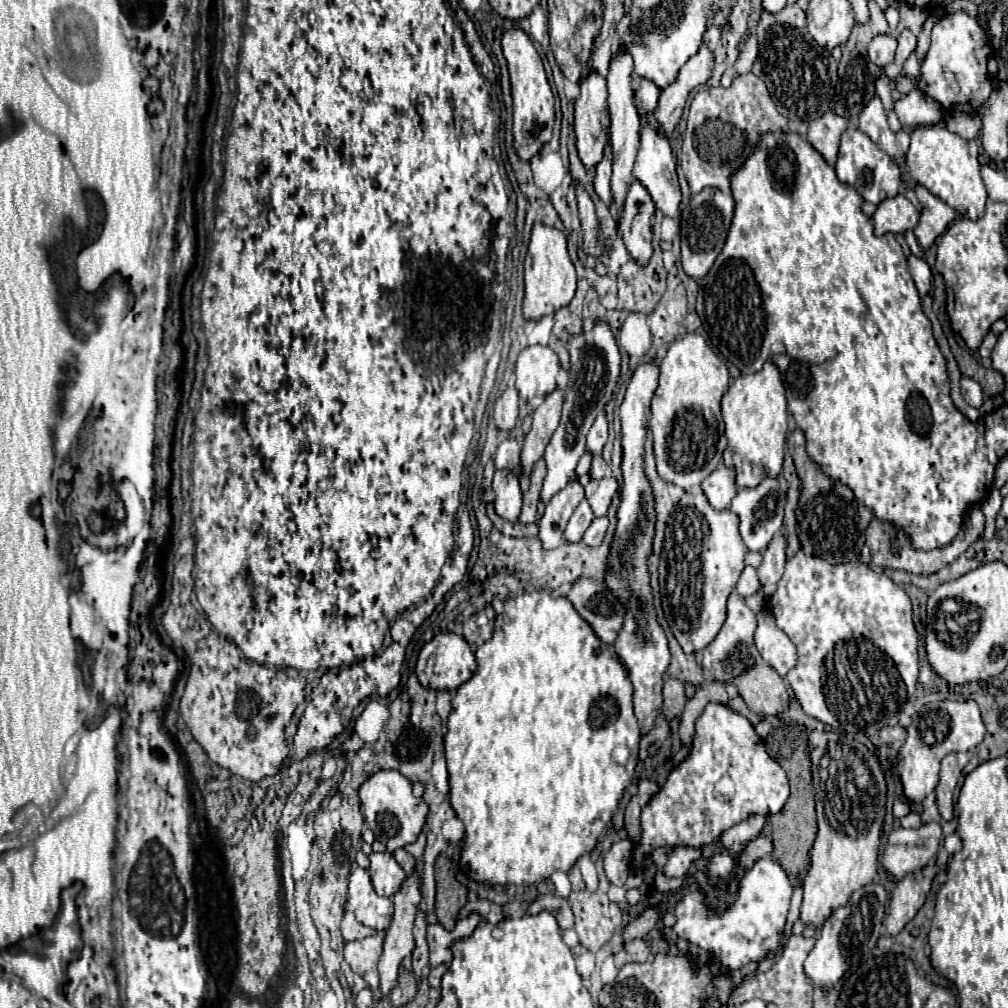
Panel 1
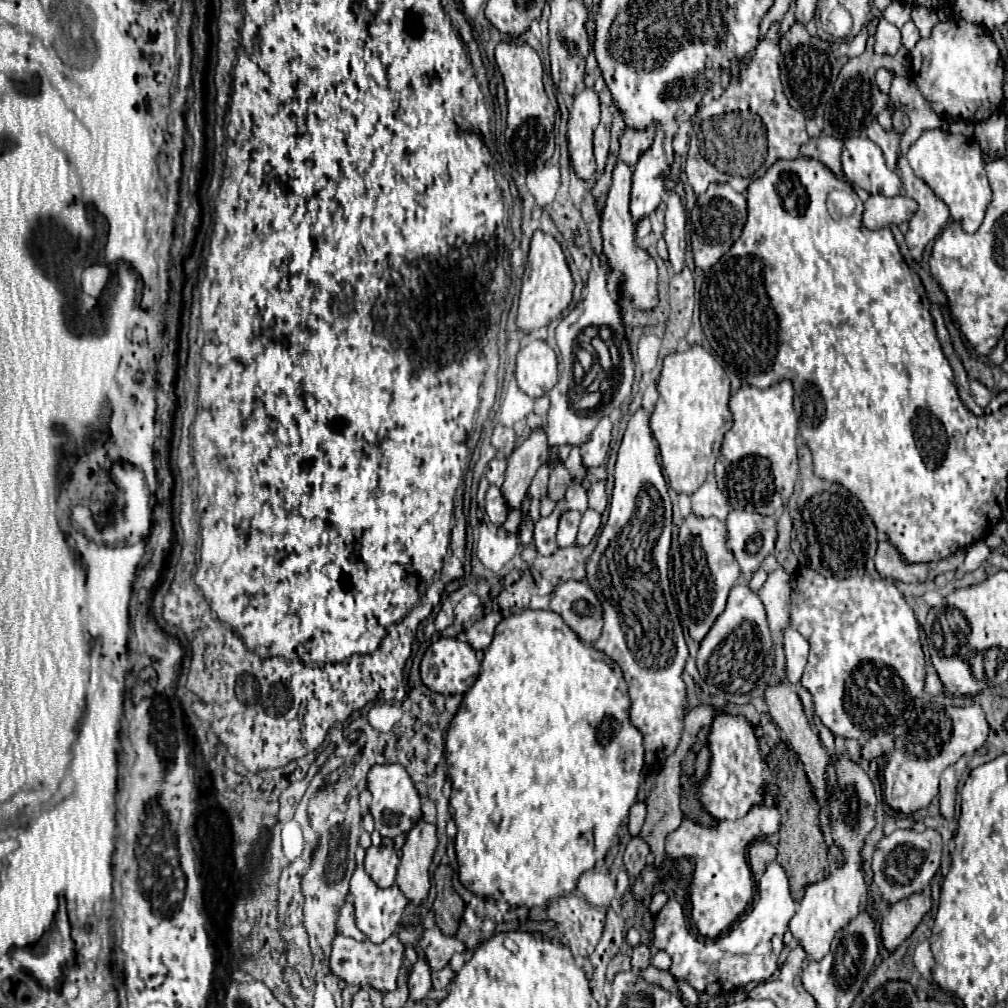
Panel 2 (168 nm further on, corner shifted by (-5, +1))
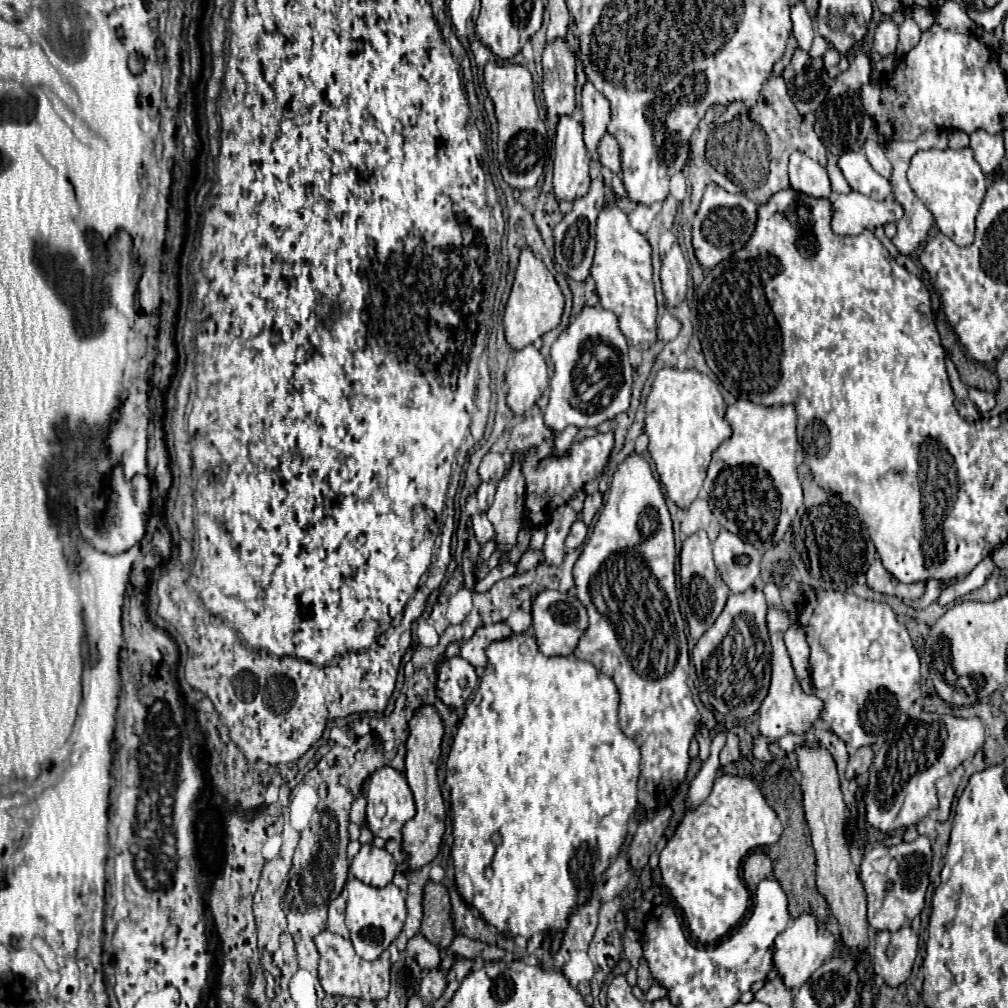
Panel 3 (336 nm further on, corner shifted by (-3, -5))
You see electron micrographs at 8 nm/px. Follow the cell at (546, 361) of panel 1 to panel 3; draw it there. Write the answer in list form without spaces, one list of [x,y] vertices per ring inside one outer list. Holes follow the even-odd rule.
[[[524,346],[514,354],[514,362],[506,372],[506,384],[506,404],[516,416],[526,414],[548,388],[548,366],[534,346]]]

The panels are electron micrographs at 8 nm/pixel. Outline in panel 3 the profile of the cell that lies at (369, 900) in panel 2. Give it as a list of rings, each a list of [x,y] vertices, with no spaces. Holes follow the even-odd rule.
[[[350,878],[346,882],[346,892],[348,892],[346,926],[350,930],[350,940],[354,944],[354,950],[364,960],[376,960],[398,938],[404,926],[406,920],[404,894],[394,884],[388,884],[384,888],[374,888],[356,878]]]

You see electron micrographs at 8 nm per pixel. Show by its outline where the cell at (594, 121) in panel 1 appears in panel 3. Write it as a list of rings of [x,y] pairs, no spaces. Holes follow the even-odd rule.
[[[562,116],[554,140],[554,196],[558,202],[574,202],[590,188],[590,158],[582,140],[582,124],[574,116]]]

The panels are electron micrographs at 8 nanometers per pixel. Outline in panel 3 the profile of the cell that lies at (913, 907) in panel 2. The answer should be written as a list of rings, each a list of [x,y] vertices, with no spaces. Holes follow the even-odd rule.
[[[902,928],[900,932],[878,932],[874,946],[874,974],[884,980],[886,986],[900,986],[908,980],[912,964],[918,952],[918,936],[912,928]]]

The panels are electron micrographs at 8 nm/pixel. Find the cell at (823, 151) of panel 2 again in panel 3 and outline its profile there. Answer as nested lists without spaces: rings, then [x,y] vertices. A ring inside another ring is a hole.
[[[802,152],[790,156],[790,188],[810,198],[830,198],[830,180],[826,168]]]

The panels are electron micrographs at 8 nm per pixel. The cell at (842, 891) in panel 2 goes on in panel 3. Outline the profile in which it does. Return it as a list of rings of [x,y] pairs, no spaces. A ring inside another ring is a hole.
[[[802,914],[794,918],[792,924],[774,940],[772,960],[774,960],[774,968],[784,980],[784,986],[790,990],[794,988],[798,990],[812,976],[812,972],[816,972],[816,968],[820,968],[824,960],[832,956],[834,944],[836,944],[834,934],[830,934],[812,914]]]

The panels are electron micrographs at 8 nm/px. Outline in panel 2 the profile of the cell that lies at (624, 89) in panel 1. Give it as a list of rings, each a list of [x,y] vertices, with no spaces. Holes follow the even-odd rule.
[[[618,160],[612,170],[612,184],[608,190],[608,198],[602,212],[602,240],[604,240],[604,254],[610,262],[610,268],[620,272],[620,286],[626,290],[626,294],[634,300],[634,304],[642,310],[650,310],[658,304],[658,292],[656,292],[656,264],[654,260],[636,246],[636,226],[630,220],[630,186],[632,186],[632,168]]]

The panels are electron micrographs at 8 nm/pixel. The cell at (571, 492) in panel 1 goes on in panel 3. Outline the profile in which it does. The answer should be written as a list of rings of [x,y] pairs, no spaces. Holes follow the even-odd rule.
[[[528,550],[528,552],[520,558],[518,568],[516,568],[516,574],[524,574],[524,572],[528,572],[528,570],[530,570],[530,568],[534,568],[540,560],[542,560],[540,550]]]

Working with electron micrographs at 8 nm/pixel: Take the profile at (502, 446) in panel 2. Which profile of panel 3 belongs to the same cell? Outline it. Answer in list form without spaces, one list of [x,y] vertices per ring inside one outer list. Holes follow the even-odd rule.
[[[488,452],[478,468],[478,476],[482,482],[494,482],[498,484],[502,480],[506,472],[506,464],[504,464],[504,458],[500,454],[494,454],[494,452]]]

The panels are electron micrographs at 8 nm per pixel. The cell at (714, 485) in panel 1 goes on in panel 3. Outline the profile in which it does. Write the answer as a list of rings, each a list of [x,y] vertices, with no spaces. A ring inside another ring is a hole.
[[[698,498],[692,502],[692,506],[686,510],[686,516],[682,520],[680,530],[684,534],[694,534],[698,530],[706,530],[710,540],[716,540],[718,532],[720,532],[720,524],[716,520],[716,516],[712,516],[708,502],[704,498]]]

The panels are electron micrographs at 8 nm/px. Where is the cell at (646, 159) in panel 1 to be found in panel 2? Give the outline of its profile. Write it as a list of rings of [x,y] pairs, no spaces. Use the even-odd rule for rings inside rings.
[[[666,190],[666,232],[664,240],[668,244],[670,262],[674,272],[684,268],[684,248],[686,248],[686,212],[682,198],[674,190]]]

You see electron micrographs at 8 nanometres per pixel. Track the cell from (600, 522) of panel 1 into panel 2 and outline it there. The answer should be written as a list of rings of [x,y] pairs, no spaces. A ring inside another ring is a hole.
[[[586,510],[584,516],[582,516],[582,522],[580,522],[576,544],[588,546],[592,542],[592,538],[598,534],[600,526],[602,526],[602,516],[598,512],[594,512],[594,510]]]

